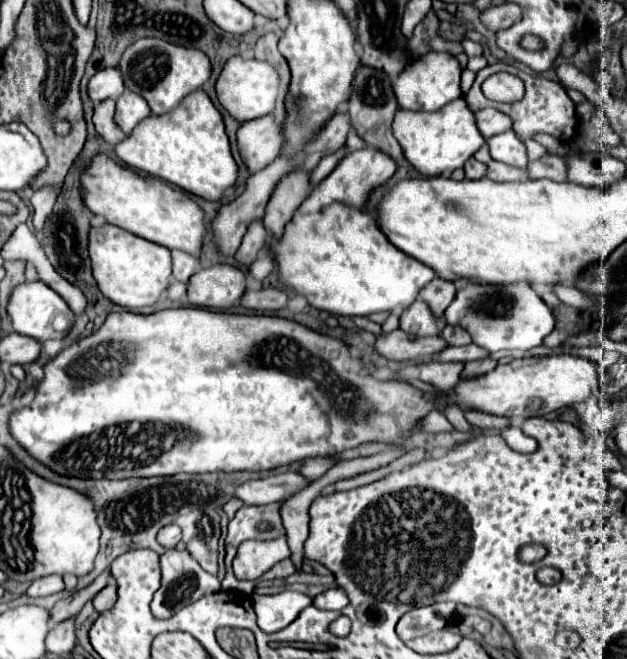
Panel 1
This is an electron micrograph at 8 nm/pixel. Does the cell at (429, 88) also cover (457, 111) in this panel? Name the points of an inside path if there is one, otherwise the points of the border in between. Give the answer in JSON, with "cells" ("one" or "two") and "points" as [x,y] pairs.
{"cells":"two","points":[[399,109],[416,112],[434,113],[440,111],[440,108],[443,108],[446,104],[452,103],[455,99],[459,99],[462,97]]}

